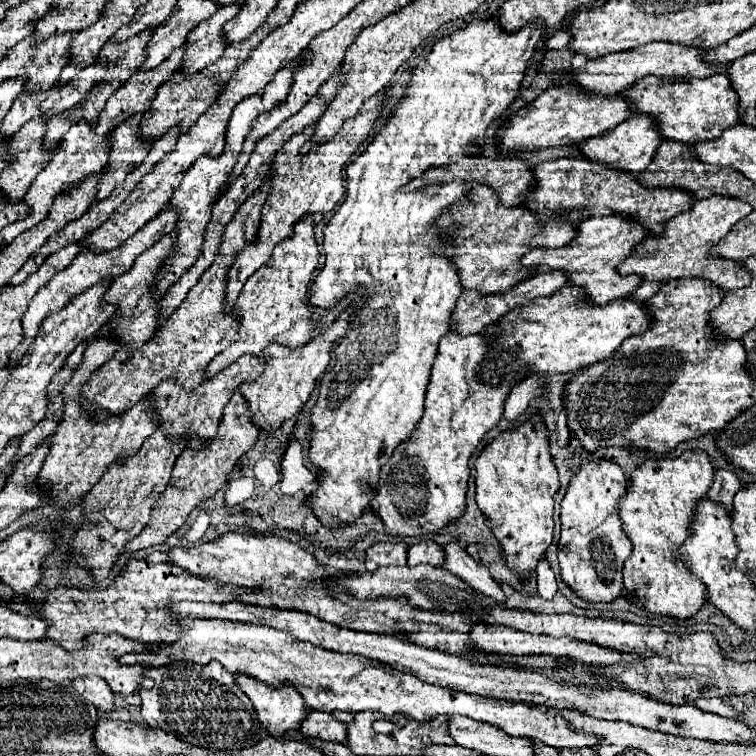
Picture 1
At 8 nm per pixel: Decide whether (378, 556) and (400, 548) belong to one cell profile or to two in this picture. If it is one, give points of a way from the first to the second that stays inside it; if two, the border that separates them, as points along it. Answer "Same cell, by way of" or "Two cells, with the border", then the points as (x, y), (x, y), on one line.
Same cell, by way of (387, 560)

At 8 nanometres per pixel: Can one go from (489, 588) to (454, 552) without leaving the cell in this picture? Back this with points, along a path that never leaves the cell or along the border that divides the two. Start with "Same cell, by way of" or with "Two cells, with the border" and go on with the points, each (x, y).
Same cell, by way of (466, 571)

